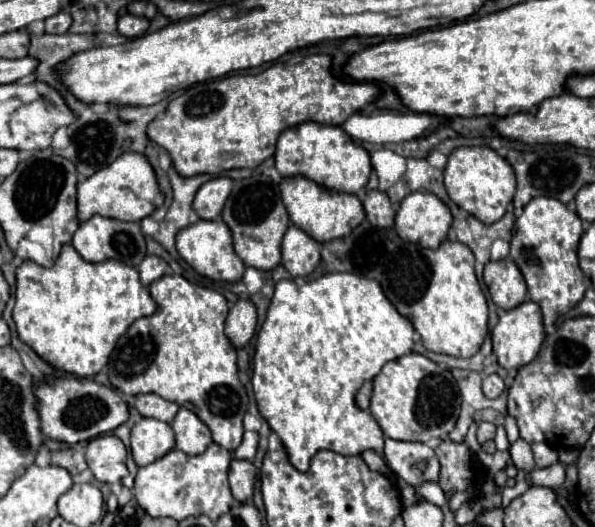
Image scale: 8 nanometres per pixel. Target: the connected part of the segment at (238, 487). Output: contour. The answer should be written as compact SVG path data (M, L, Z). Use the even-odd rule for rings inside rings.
M232 459L228 477L230 477L230 487L232 487L234 499L238 499L238 501L252 499L256 469L254 469L254 465L250 461L246 461L246 459Z

